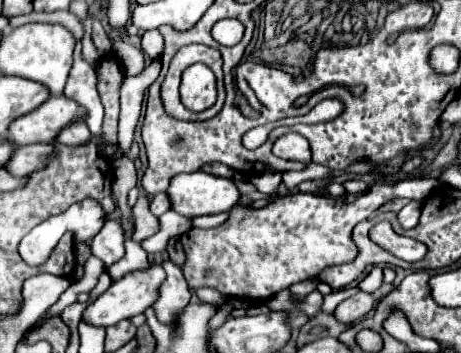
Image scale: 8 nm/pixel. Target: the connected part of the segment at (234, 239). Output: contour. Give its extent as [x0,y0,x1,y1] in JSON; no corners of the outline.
[179,177,439,303]

